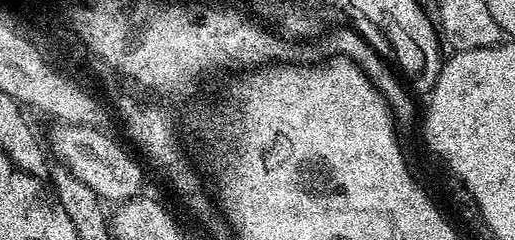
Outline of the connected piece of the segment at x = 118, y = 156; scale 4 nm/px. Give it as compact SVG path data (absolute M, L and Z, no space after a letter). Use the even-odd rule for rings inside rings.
M63 125L52 126L49 141L53 144L53 153L62 166L69 169L71 175L85 183L102 202L120 203L129 201L142 192L141 184L145 177L141 174L142 162L124 144L112 141L102 130L89 125Z

